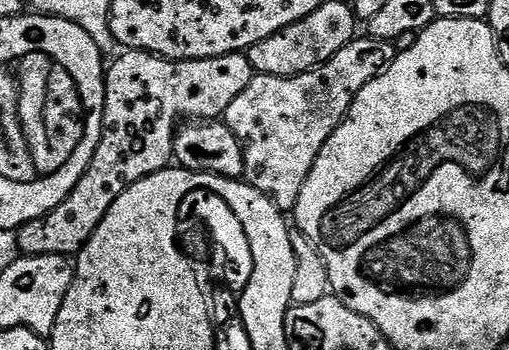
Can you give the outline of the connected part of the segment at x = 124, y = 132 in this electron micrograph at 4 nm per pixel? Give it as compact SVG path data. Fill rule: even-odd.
M124 49L123 55L116 60L115 63L108 65L105 70L105 104L103 105L103 127L101 128L101 140L97 144L97 148L93 152L93 160L89 164L87 171L81 176L81 180L77 180L77 184L73 188L73 192L69 192L69 196L65 196L65 200L61 200L61 204L57 204L57 208L53 208L53 212L49 212L45 216L41 216L37 220L29 220L29 224L19 227L17 237L19 237L19 251L23 256L61 256L70 259L72 256L78 255L79 251L85 248L87 241L93 236L93 232L97 232L97 228L101 224L101 220L105 220L105 216L109 212L109 208L113 208L113 204L117 200L117 196L129 189L133 184L137 184L141 180L145 180L149 176L153 176L157 172L168 169L172 165L173 155L175 153L175 135L177 127L180 125L179 118L187 118L183 120L219 120L222 119L223 113L229 108L229 104L233 104L233 100L237 100L237 96L241 96L241 92L245 92L245 88L249 88L252 78L255 77L255 69L249 64L246 53L226 54L225 56L217 56L216 58L206 58L205 60L185 60L184 62L175 62L172 58L161 58L158 54L150 54L144 50Z

